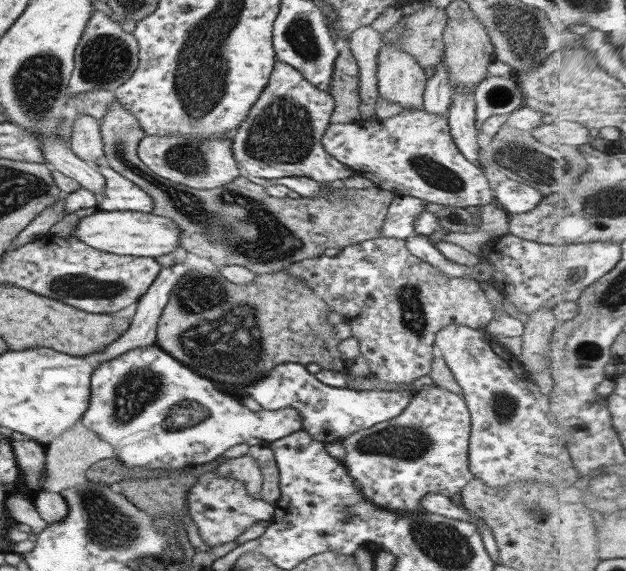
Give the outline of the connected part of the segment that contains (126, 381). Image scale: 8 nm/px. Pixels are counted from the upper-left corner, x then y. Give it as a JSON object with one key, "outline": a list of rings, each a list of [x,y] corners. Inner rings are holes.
{"outline":[[[151,344],[150,346],[139,346],[138,348],[133,348],[108,362],[103,362],[99,364],[91,374],[91,390],[88,408],[84,411],[81,416],[80,422],[86,427],[93,429],[104,442],[112,445],[114,449],[114,459],[118,462],[124,462],[130,468],[144,468],[146,470],[152,469],[181,469],[182,467],[193,467],[197,464],[206,464],[224,454],[228,448],[231,446],[236,446],[237,444],[247,444],[250,447],[252,445],[268,445],[284,436],[290,436],[294,434],[293,432],[299,431],[302,428],[301,418],[299,412],[293,408],[282,408],[278,410],[260,410],[258,412],[250,411],[245,407],[238,398],[232,398],[232,395],[218,391],[214,387],[214,384],[210,379],[200,376],[195,373],[191,368],[188,368],[184,363],[177,361],[173,356],[170,356],[167,352],[164,352],[157,345]]]}

